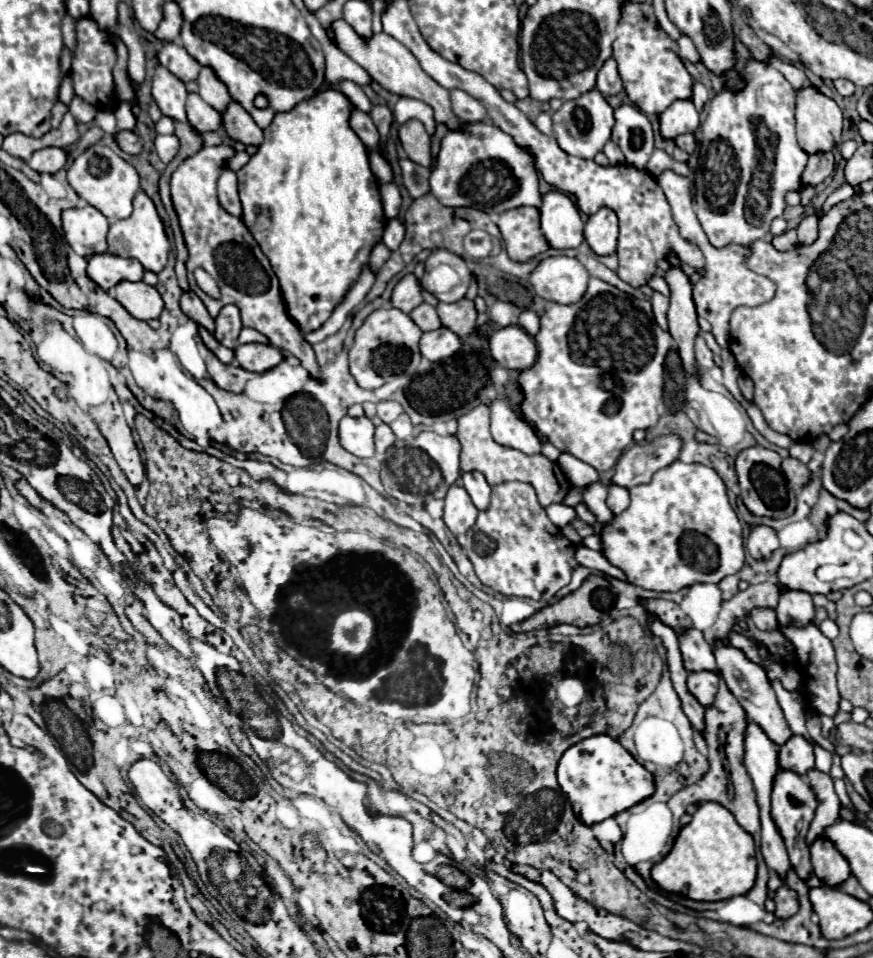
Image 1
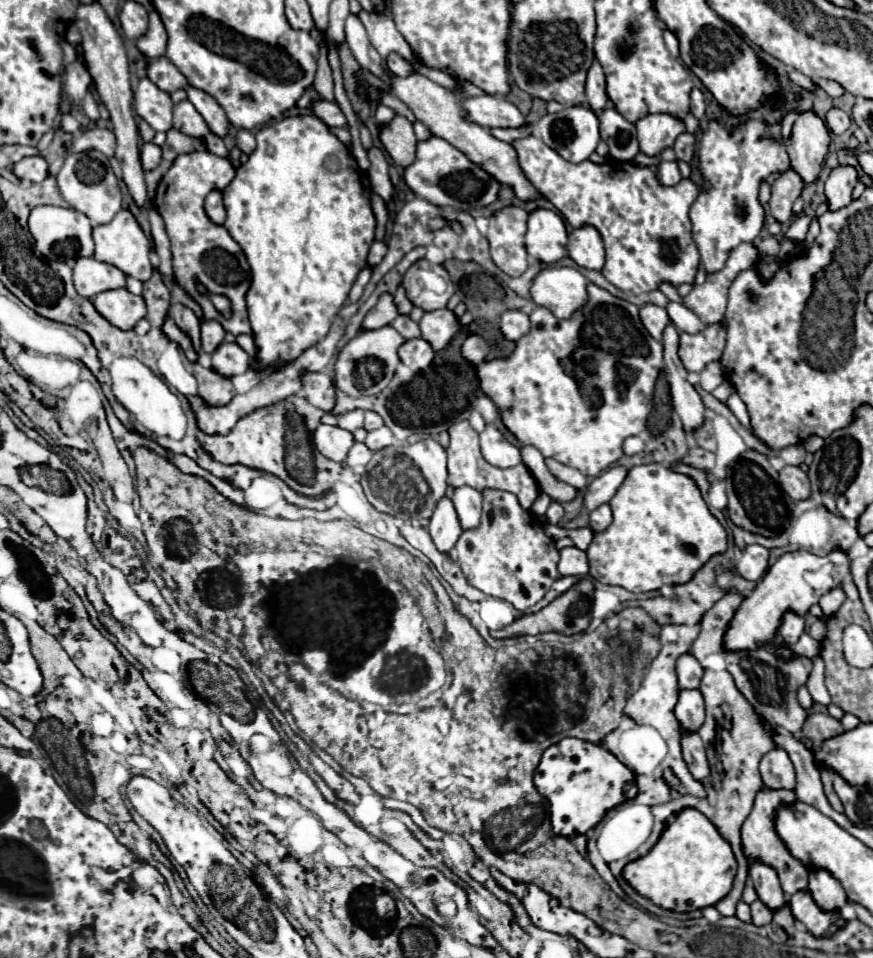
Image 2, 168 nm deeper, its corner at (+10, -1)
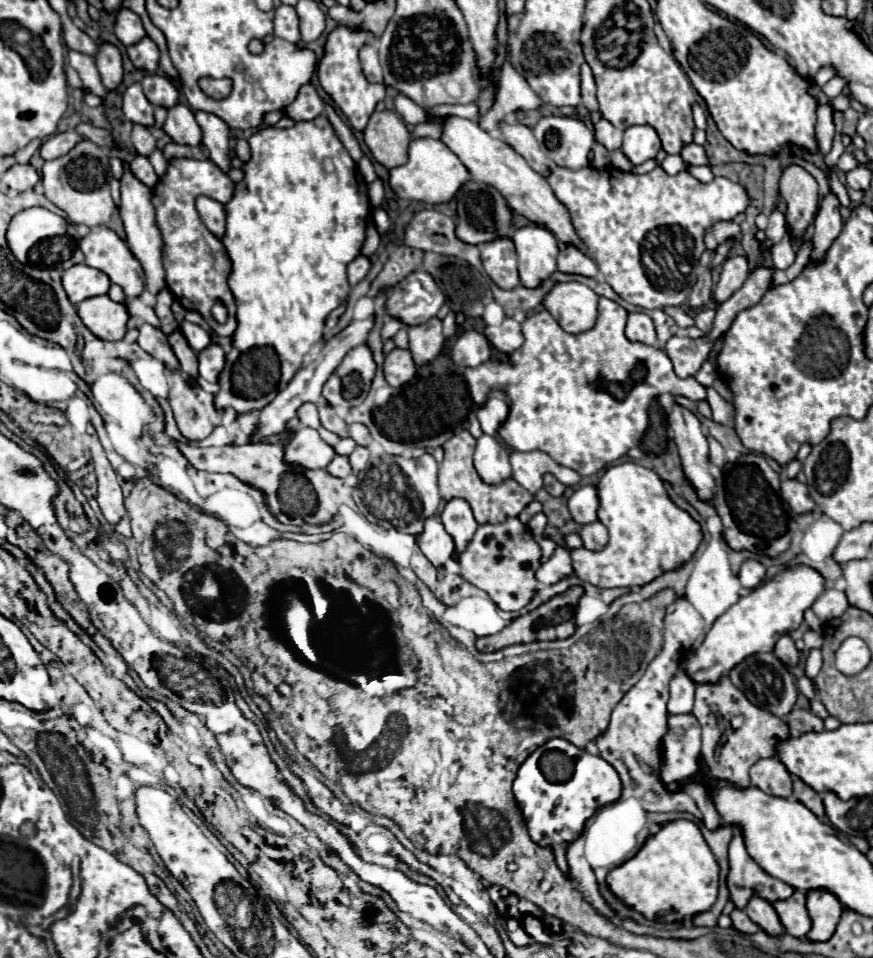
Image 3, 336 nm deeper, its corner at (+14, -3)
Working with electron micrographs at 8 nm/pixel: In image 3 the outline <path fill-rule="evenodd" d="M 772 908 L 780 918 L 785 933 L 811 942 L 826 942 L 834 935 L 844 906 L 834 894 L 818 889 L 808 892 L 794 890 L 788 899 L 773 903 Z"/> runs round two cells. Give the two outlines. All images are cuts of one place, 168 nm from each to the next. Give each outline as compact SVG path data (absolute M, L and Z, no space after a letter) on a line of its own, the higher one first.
M818 889L807 892L807 911L812 928L806 933L805 940L826 942L831 939L840 921L844 906L834 894Z
M794 890L788 899L776 901L772 904L785 933L796 938L805 938L812 928L810 914L807 911L807 892Z

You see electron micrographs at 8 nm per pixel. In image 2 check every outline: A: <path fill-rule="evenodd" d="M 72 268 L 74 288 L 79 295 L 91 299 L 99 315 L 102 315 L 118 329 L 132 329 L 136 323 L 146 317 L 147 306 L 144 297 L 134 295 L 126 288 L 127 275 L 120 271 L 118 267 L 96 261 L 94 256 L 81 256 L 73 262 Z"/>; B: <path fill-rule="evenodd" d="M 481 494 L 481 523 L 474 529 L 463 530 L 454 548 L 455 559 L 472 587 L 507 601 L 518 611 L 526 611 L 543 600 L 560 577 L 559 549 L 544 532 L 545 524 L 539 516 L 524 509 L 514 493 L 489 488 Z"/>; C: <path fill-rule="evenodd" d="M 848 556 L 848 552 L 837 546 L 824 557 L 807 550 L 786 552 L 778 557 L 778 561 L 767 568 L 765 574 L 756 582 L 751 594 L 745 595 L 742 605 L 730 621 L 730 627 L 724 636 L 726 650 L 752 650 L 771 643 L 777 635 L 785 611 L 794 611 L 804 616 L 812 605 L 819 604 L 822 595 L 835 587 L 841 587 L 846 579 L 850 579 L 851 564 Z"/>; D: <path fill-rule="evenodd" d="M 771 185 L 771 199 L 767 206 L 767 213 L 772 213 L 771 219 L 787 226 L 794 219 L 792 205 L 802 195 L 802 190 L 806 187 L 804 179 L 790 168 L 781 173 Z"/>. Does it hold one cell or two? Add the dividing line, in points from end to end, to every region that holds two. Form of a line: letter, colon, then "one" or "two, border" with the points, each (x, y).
A: two, border (125, 288), (118, 287), (102, 290), (91, 299)
B: one
C: one
D: one

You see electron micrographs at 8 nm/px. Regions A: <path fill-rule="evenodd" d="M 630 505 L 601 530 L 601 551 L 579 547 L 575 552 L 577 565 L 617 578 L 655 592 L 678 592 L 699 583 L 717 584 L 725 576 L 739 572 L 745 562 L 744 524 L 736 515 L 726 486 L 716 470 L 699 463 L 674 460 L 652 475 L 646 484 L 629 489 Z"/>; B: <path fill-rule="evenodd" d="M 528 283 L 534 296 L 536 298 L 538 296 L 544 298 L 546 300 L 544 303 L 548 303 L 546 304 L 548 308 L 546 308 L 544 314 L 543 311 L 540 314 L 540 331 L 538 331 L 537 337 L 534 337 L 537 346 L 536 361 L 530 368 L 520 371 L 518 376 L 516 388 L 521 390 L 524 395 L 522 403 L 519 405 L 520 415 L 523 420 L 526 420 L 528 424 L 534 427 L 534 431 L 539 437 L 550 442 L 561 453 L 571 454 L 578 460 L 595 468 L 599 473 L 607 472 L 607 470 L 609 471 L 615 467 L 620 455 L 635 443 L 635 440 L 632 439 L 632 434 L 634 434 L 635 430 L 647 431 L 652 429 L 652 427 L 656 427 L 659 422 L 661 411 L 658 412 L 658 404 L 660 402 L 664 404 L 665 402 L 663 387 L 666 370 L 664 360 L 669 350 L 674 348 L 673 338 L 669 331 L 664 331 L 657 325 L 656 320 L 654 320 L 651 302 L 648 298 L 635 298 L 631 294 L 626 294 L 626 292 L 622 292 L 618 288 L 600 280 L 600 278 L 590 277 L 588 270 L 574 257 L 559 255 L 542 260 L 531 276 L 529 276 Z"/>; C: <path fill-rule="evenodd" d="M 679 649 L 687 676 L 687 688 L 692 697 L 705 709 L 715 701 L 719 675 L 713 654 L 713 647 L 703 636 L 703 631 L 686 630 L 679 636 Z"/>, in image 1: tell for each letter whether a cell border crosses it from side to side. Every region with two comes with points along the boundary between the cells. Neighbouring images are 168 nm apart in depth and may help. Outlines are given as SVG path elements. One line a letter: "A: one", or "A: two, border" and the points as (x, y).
A: two, border (601, 550), (601, 553), (623, 573), (626, 580)
B: two, border (591, 277), (588, 280), (587, 288), (577, 301), (568, 304), (548, 303)
C: two, border (689, 673), (701, 672), (703, 670), (716, 673)

